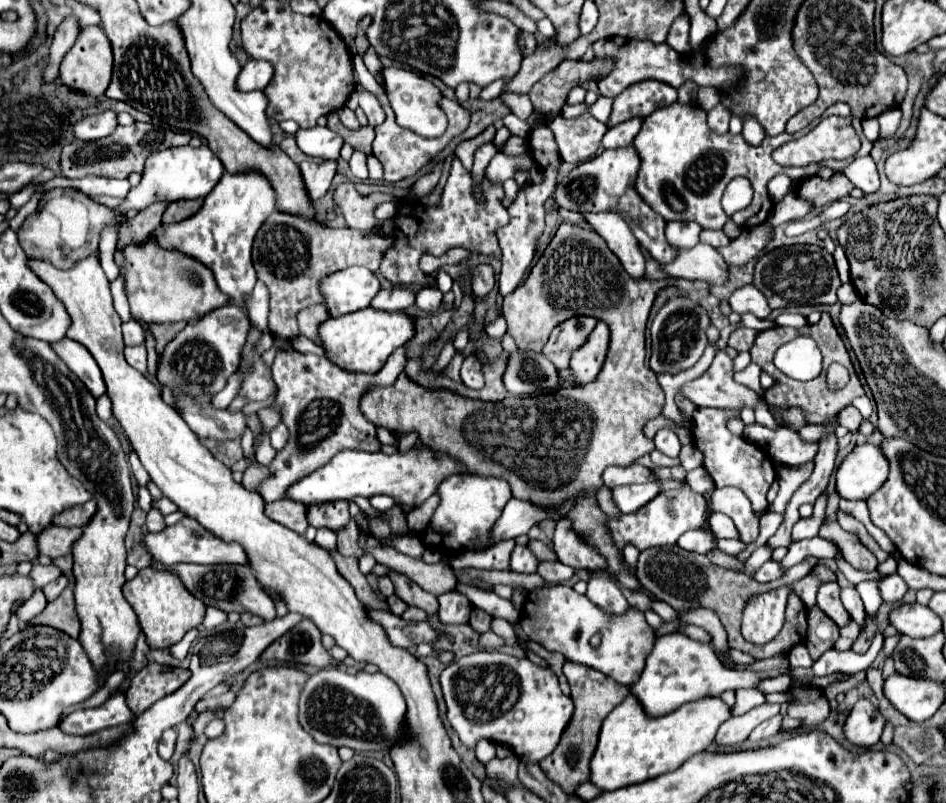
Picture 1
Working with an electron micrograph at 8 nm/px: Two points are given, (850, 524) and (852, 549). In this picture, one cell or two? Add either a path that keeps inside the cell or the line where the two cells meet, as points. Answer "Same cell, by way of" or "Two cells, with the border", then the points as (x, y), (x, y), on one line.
Two cells, with the border (836, 521), (838, 522), (838, 527), (855, 534), (873, 552), (880, 563)

